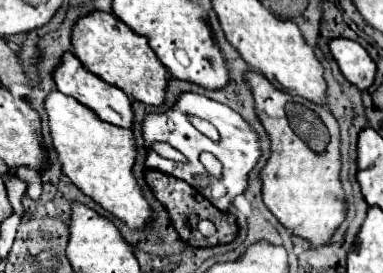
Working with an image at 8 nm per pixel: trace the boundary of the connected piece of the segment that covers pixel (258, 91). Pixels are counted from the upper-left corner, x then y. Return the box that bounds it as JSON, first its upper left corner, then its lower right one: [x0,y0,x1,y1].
[244,71,344,247]

